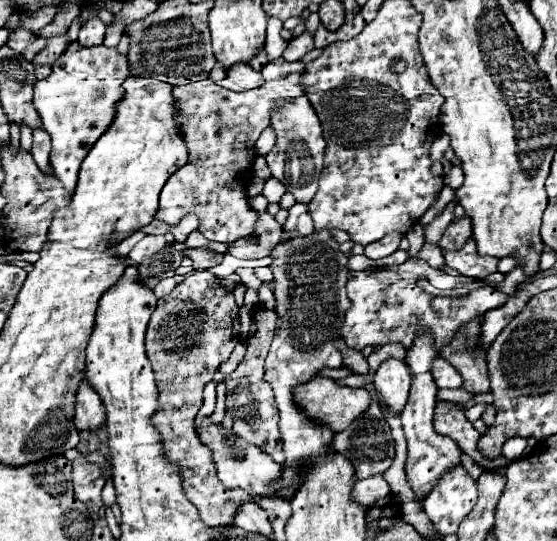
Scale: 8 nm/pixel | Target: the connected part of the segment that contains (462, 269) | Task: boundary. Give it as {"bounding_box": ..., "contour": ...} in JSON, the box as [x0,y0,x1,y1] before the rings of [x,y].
{"bounding_box":[443,240,499,280],"contour":[[[469,240],[465,244],[465,248],[461,248],[461,250],[443,252],[443,254],[445,254],[445,264],[449,268],[455,268],[459,274],[479,278],[479,280],[493,274],[497,270],[497,264],[499,264],[497,258],[479,256],[477,248],[475,248],[475,240]]]}

